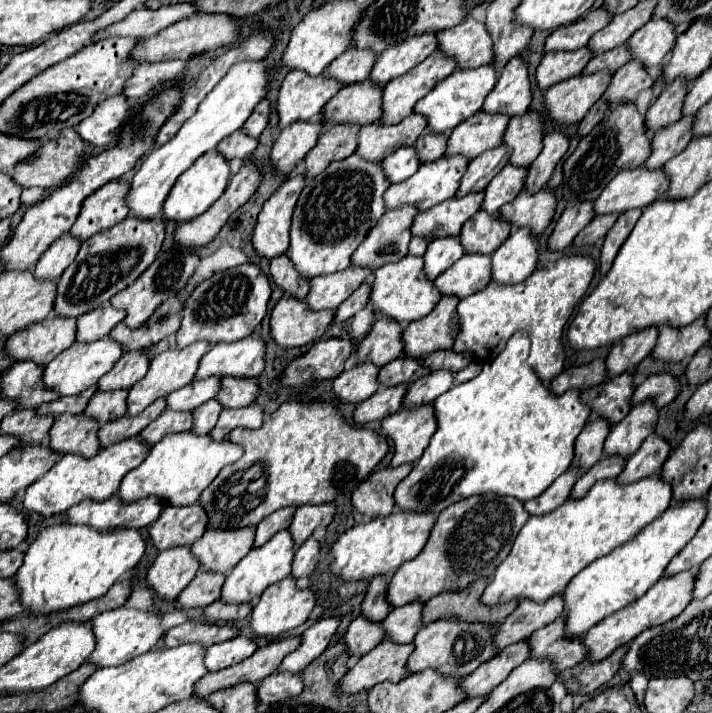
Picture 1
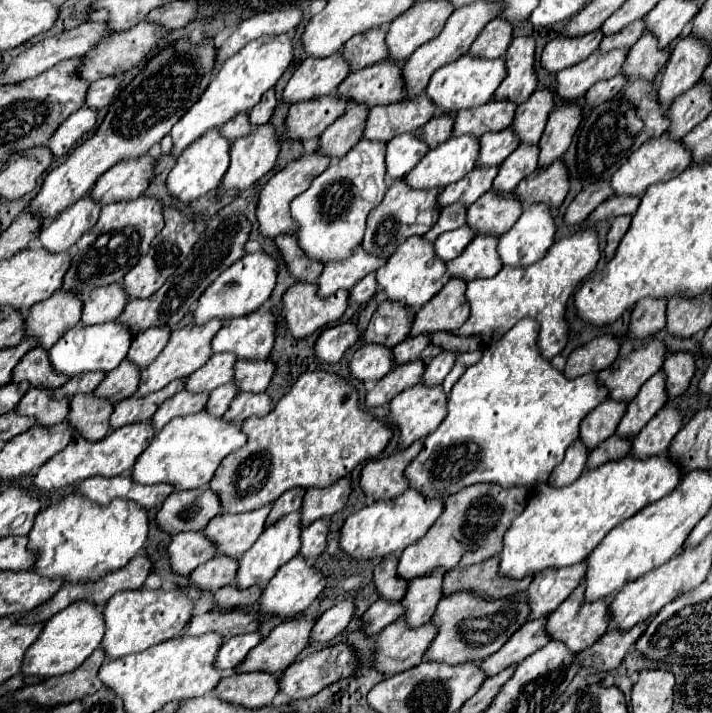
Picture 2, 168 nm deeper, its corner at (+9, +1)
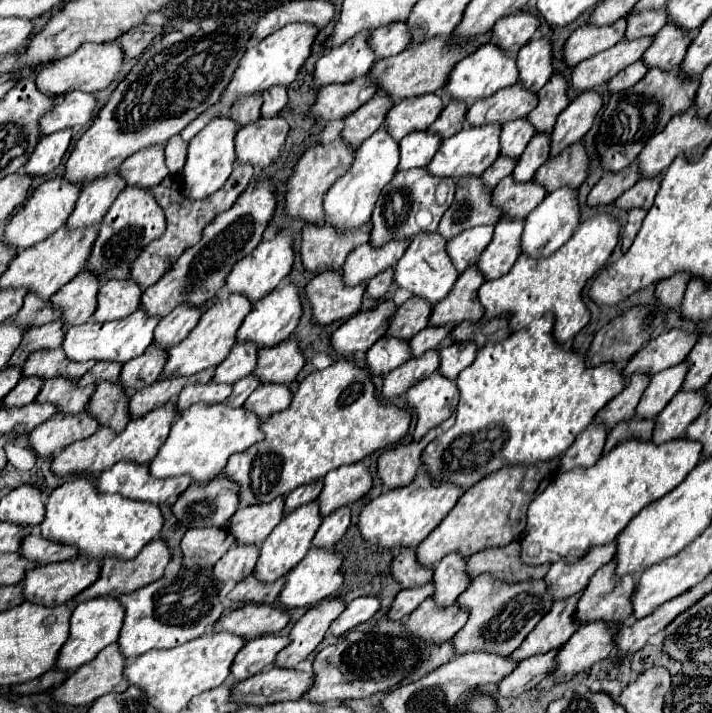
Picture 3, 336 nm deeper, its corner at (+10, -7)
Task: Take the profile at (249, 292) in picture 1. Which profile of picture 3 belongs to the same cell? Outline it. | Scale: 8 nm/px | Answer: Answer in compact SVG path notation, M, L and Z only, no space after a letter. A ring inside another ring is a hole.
M283 229L279 231L271 241L261 241L251 255L243 257L235 267L233 271L229 273L227 277L227 285L225 285L225 291L227 293L243 293L247 299L251 299L253 303L261 297L265 297L267 293L271 293L291 271L291 265L293 265L293 257L295 257L295 251L293 251L293 237L289 233L289 229Z

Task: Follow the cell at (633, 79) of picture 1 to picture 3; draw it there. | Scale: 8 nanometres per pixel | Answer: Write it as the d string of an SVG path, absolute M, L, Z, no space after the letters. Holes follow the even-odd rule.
M667 23L657 35L653 45L645 51L643 61L647 67L661 67L661 69L673 69L679 67L685 59L685 53L693 41L693 33L677 27L673 23Z

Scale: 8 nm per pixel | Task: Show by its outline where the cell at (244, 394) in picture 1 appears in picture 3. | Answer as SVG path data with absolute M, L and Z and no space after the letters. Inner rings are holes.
M285 339L285 343L277 343L277 347L263 347L259 351L259 363L253 375L261 375L261 381L277 381L291 383L297 373L303 369L305 357L297 339Z

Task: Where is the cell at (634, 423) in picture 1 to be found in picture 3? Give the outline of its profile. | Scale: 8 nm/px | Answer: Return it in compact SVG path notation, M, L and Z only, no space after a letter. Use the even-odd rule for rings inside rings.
M683 361L675 367L669 367L665 371L659 371L651 377L649 387L645 389L639 405L637 405L637 417L655 417L663 411L663 407L673 399L673 395L681 389L685 375L689 371L689 365Z

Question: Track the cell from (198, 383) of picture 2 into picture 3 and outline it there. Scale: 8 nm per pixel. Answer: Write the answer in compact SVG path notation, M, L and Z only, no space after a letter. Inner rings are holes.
M235 343L229 357L217 367L213 381L215 383L237 383L237 379L253 373L257 365L257 345L247 343Z

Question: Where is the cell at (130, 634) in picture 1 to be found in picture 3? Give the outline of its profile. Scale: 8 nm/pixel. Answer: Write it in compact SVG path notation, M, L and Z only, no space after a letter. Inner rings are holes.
M185 567L175 579L161 577L133 593L123 595L121 605L125 609L125 621L117 643L129 661L151 649L173 649L205 635L225 611L225 603L219 597L219 585L213 579L211 569L191 571Z

